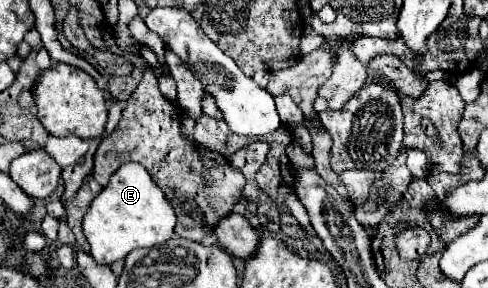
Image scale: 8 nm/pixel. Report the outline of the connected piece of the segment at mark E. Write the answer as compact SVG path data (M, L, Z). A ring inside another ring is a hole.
M124 163L112 177L110 183L94 197L82 229L90 243L90 255L98 263L114 263L124 259L132 249L162 245L174 235L176 215L164 193L154 185L152 177L138 163Z

